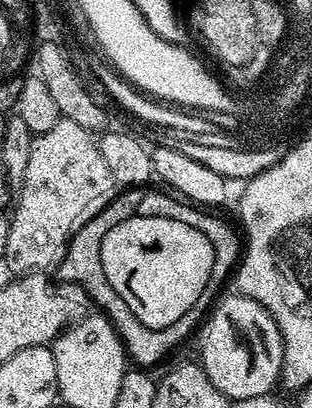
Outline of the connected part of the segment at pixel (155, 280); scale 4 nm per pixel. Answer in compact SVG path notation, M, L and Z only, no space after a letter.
M132 216L126 222L118 222L114 226L114 230L110 230L106 234L106 238L102 238L100 257L102 258L102 270L106 274L106 278L110 278L110 286L114 286L114 290L118 290L118 298L123 298L126 306L130 306L130 310L134 310L134 318L138 318L138 322L151 328L161 328L170 326L170 322L178 322L186 314L186 310L197 307L201 303L200 295L209 291L208 279L214 266L214 246L210 246L210 238L206 238L206 234L202 234L202 230L198 230L194 226L186 226L186 222L174 222L174 218L158 218L157 216Z

